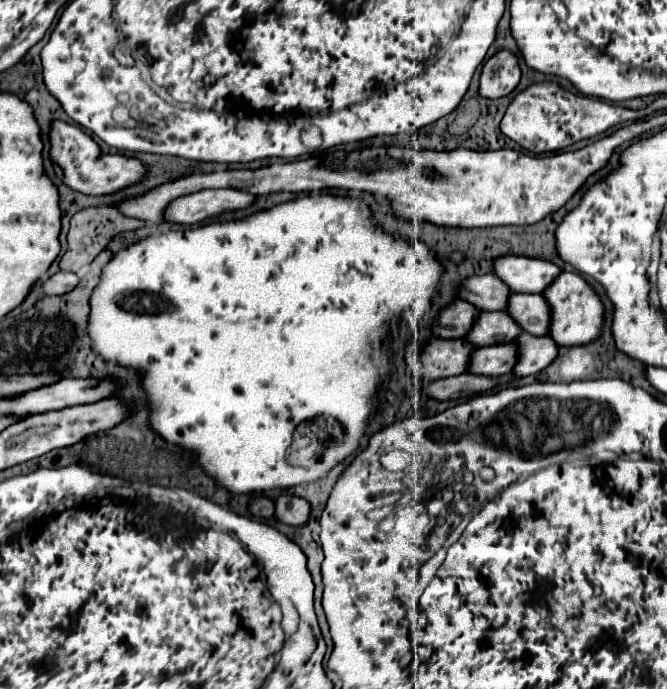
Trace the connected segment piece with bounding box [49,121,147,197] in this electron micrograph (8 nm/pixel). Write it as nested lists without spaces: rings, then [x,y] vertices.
[[[53,121],[51,125],[51,161],[55,165],[55,171],[59,179],[85,195],[113,195],[117,191],[123,191],[125,187],[137,185],[147,179],[147,165],[135,157],[125,157],[119,153],[103,153],[99,145],[79,127]]]

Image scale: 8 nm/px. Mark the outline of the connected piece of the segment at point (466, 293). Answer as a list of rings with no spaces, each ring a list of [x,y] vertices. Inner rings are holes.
[[[473,275],[463,279],[457,299],[475,305],[479,311],[503,311],[503,303],[507,303],[509,293],[509,287],[505,287],[501,279],[495,279],[495,275]]]

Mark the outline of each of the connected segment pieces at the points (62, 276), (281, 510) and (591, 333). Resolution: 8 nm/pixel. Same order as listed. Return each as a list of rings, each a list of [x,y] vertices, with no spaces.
[[[59,271],[55,273],[51,279],[45,281],[43,285],[43,293],[45,295],[65,295],[69,291],[73,291],[79,285],[79,277],[75,273],[67,273],[67,271]]]
[[[283,493],[275,499],[275,517],[287,525],[303,525],[309,521],[309,503],[291,493]]]
[[[559,273],[549,287],[541,293],[549,303],[549,337],[557,343],[557,347],[571,347],[571,345],[585,345],[593,341],[603,323],[603,303],[595,295],[595,291],[575,273]]]

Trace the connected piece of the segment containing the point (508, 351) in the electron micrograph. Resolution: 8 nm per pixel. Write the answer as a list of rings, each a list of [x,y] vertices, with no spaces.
[[[515,343],[509,345],[489,345],[471,351],[467,373],[501,377],[507,375],[515,365]]]

